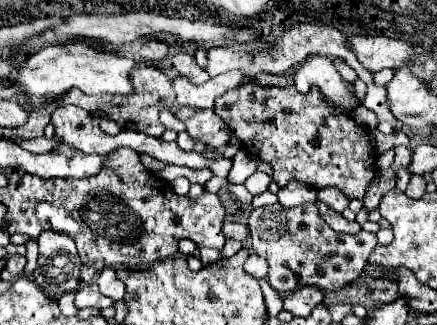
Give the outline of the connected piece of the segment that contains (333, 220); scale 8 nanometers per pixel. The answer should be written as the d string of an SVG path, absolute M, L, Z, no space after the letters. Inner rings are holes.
M320 200L316 202L316 206L318 206L322 218L326 220L326 224L328 224L332 230L342 232L342 234L358 234L358 232L360 232L360 224L358 224L358 222L348 222L348 220L344 220L342 214L334 212L330 206L326 206L326 204L320 202Z

